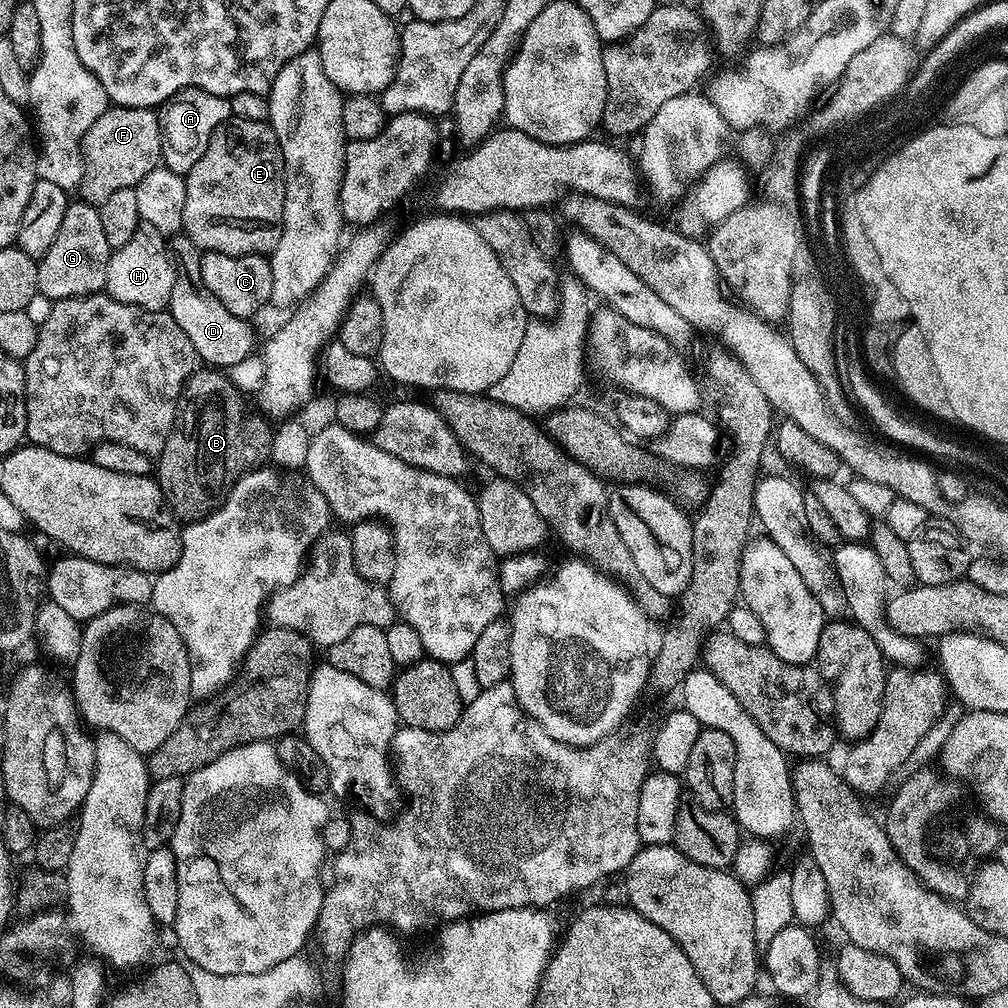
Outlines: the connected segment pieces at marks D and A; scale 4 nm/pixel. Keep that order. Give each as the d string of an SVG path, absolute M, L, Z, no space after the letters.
M176 234L167 241L168 254L176 271L174 290L170 294L167 311L171 312L174 322L182 326L186 338L190 338L197 357L205 365L216 370L232 370L252 352L252 328L247 319L230 314L210 290L206 290L206 282L202 282L200 269L201 249L197 248L189 236Z
M183 88L169 96L163 104L159 105L160 131L163 143L172 153L167 153L167 167L186 174L202 158L202 150L206 150L206 142L210 142L210 134L222 122L226 122L232 116L232 102L229 97L215 96L201 88Z

